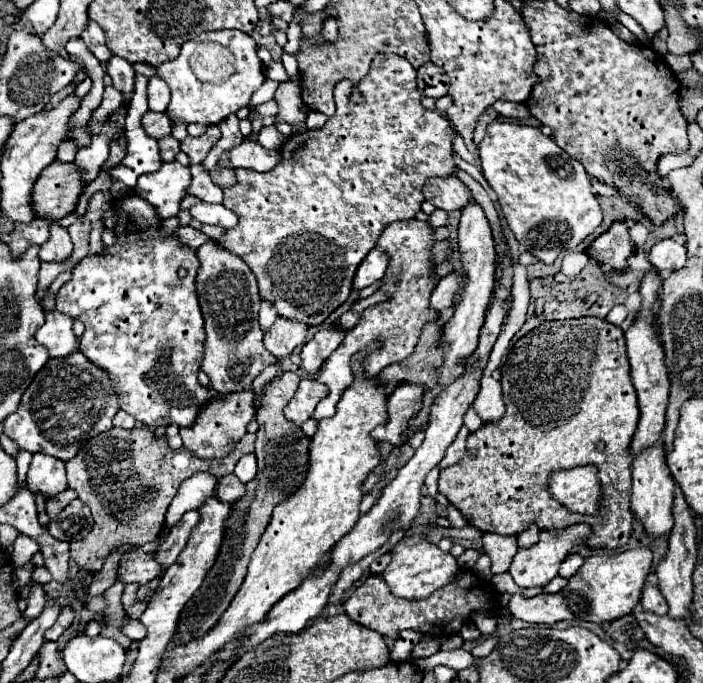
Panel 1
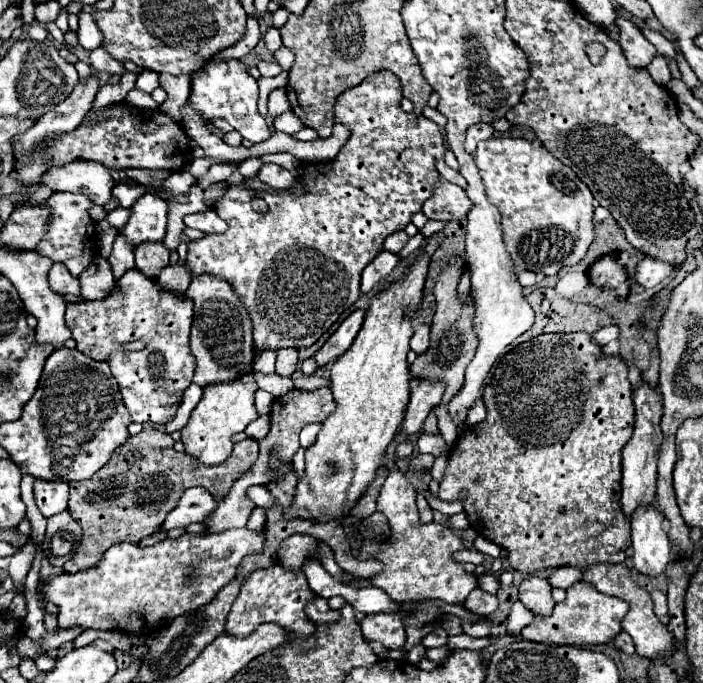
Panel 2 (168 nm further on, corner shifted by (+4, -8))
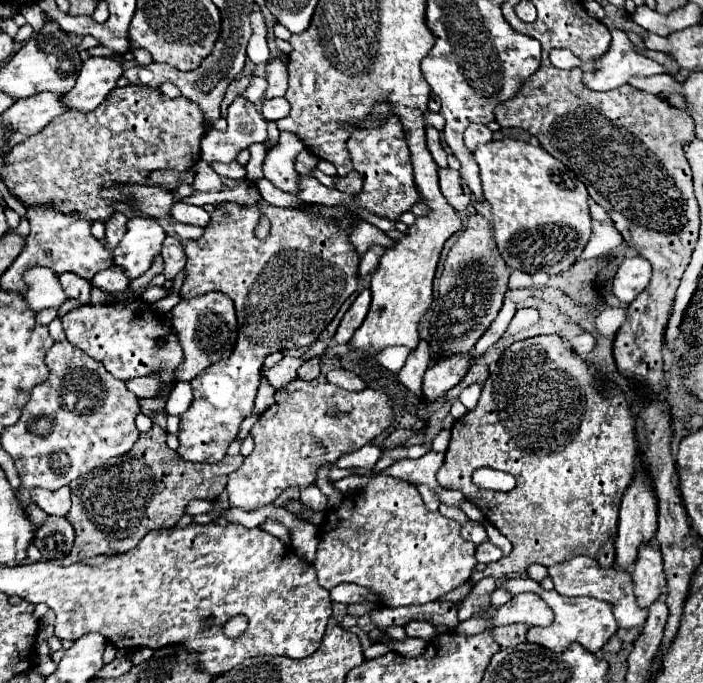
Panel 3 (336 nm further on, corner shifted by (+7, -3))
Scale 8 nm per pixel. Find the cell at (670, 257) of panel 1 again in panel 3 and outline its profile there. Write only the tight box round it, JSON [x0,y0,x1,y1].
[613,255,651,305]

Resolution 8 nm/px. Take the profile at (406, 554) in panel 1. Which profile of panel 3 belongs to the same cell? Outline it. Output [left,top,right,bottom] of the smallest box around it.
[313,475,477,607]

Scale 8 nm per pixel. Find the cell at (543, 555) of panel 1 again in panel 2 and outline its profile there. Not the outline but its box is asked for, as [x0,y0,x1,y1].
[518,574,554,614]

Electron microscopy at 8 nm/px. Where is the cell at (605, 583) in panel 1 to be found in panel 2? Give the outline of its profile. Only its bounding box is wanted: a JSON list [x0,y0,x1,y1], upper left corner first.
[522,580,630,644]

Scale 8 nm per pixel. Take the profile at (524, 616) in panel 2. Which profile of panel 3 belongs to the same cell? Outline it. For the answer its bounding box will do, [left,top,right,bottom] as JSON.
[493,623,529,647]

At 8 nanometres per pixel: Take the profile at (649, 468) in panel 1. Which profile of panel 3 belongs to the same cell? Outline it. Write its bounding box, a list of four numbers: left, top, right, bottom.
[633,543,665,609]

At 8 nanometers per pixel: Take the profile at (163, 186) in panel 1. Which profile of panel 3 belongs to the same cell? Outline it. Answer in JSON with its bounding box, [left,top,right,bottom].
[113,217,165,281]

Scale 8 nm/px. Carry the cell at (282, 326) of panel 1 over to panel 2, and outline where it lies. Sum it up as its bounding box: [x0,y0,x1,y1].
[276,348,298,376]

